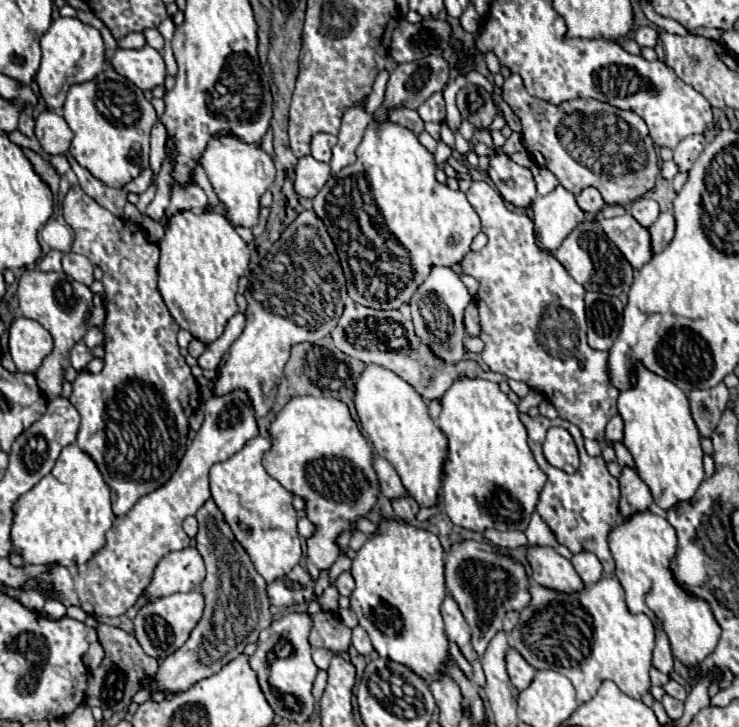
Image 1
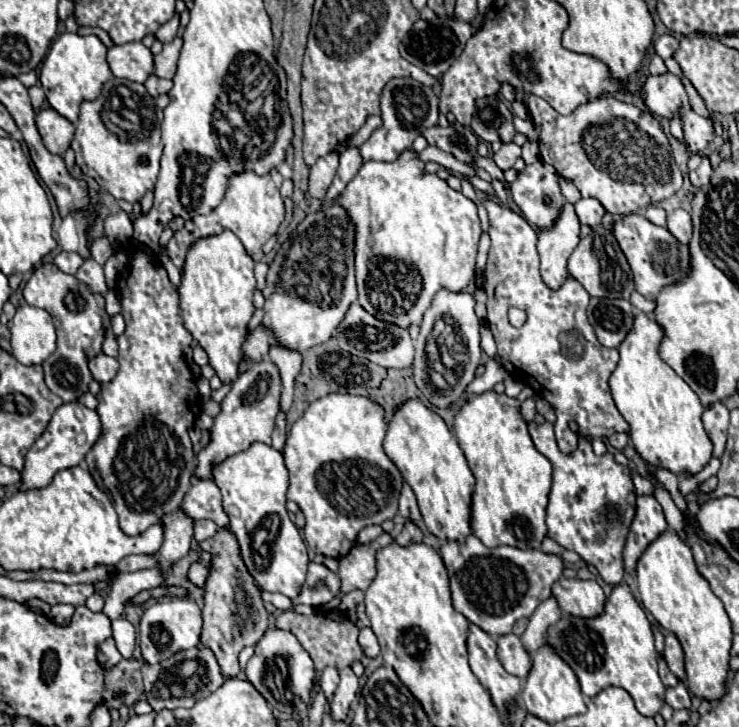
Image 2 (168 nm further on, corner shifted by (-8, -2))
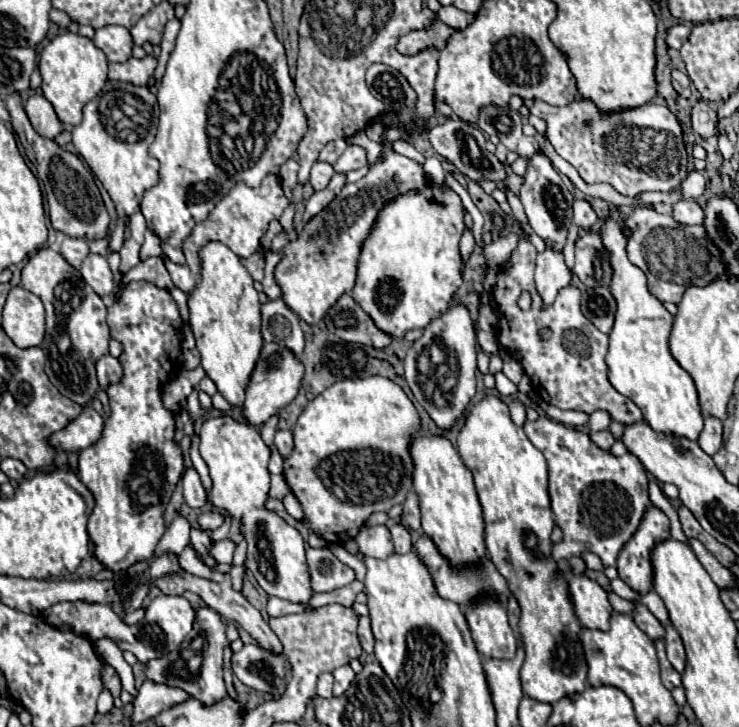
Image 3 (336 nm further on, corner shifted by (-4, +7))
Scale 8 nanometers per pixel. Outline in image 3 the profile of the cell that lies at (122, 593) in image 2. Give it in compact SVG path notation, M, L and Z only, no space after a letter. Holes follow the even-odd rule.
M187 546L179 556L177 556L177 562L181 564L181 570L193 574L193 576L201 576L201 578L209 578L209 580L215 580L215 582L221 582L223 580L223 574L219 572L213 572L211 568L207 568L205 564L199 562L199 558L195 556L195 550L191 546Z

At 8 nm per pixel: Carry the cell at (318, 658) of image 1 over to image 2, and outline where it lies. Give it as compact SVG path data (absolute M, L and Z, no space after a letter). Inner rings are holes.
M333 667L325 669L323 675L321 675L321 689L323 689L323 695L325 695L325 699L327 699L329 705L331 705L331 701L333 701L333 693L335 693L335 689L337 689L337 683L339 683L339 673L337 673L337 669L333 669Z

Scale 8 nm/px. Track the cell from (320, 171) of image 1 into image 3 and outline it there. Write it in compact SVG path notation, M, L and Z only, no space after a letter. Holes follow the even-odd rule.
M317 160L317 162L313 164L313 168L311 168L311 178L309 178L309 182L311 182L311 186L313 186L315 190L323 190L323 188L329 184L331 176L333 176L333 166L331 166L329 162Z

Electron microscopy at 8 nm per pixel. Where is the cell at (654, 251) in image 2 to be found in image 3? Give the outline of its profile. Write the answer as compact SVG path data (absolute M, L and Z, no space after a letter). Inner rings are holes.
M637 206L625 216L625 232L629 232L629 262L645 272L649 292L661 302L677 304L689 284L705 286L723 272L721 256L707 240L703 226L683 226L649 206Z

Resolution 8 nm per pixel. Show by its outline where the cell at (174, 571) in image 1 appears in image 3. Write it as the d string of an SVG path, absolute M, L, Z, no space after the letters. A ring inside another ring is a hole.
M230 540L216 541L211 545L210 553L218 563L231 564L236 545Z

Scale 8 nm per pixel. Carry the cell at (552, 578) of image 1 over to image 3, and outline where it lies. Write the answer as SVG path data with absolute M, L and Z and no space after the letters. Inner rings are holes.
M573 574L567 580L567 584L569 584L569 598L573 600L577 620L585 628L607 630L609 616L611 616L611 604L607 602L607 592L599 586L599 582L583 574Z

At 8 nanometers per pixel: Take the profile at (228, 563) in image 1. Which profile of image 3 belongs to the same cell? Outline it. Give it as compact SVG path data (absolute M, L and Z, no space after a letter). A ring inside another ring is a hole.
M193 530L193 532L191 532L191 542L193 542L195 548L201 552L201 556L205 558L205 562L207 562L209 566L213 566L215 560L209 556L209 546L211 546L209 534L207 534L205 530Z

